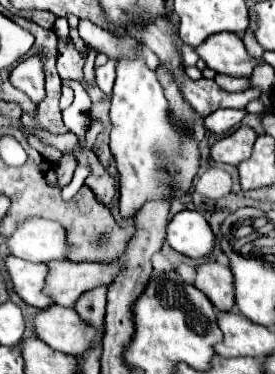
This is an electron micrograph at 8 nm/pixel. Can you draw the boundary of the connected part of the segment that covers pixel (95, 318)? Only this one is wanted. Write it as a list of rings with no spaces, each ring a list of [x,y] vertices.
[[[99,286],[93,292],[85,292],[77,304],[75,310],[85,322],[95,324],[97,328],[103,328],[103,316],[105,316],[105,298],[107,298],[107,288]]]

